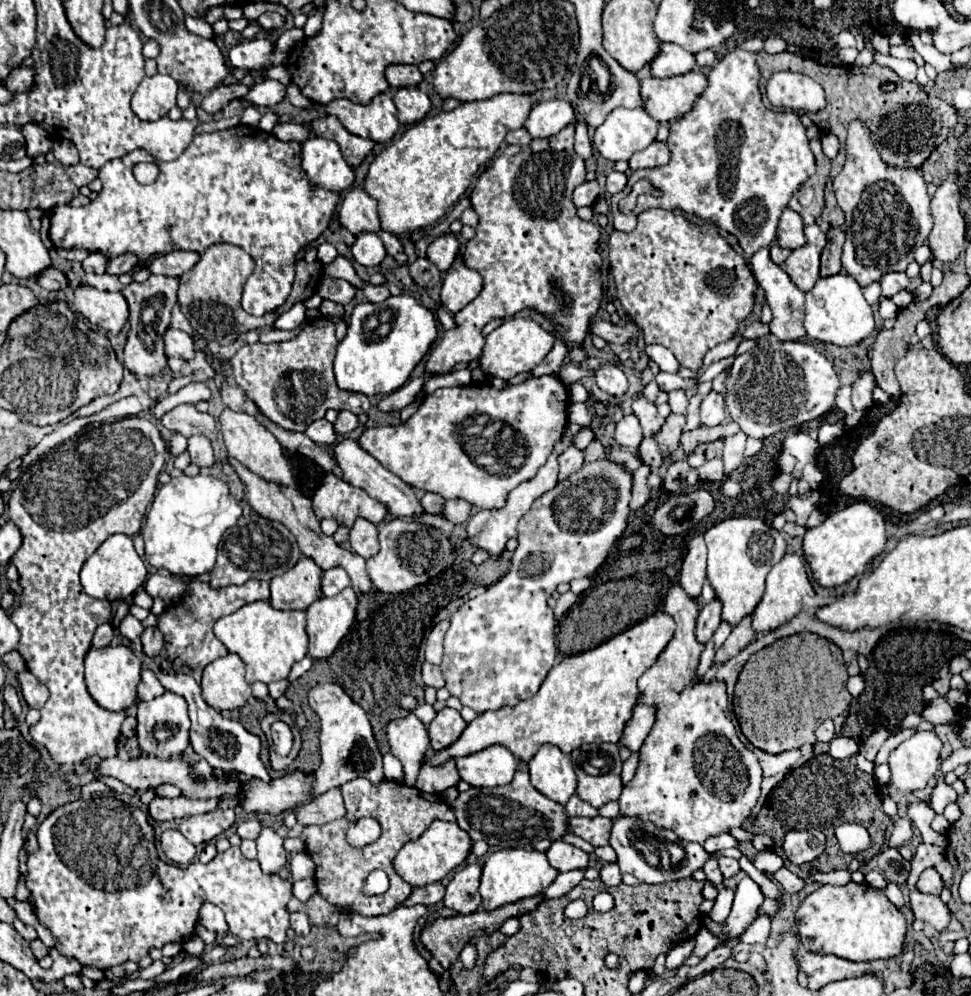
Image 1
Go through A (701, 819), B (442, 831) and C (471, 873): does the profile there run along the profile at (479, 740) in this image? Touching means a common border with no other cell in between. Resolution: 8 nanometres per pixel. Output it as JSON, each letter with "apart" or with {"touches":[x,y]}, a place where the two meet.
{"A":{"touches":[660,652]},"B":"apart","C":"apart"}

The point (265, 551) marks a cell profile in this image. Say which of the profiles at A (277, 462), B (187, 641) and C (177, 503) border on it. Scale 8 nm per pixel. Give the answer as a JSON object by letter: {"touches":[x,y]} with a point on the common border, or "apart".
{"A":"apart","B":{"touches":[238,585]},"C":{"touches":[220,542]}}

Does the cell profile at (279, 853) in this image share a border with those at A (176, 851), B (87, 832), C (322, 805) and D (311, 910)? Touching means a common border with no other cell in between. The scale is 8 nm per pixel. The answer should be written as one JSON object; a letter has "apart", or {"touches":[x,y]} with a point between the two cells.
{"A":"apart","B":{"touches":[264,871]},"C":"apart","D":"apart"}

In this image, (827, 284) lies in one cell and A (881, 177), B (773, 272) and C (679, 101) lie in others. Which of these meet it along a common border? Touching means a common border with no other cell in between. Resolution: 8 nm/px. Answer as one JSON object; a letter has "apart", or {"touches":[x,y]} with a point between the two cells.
{"A":{"touches":[853,279]},"B":{"touches":[804,316]},"C":"apart"}

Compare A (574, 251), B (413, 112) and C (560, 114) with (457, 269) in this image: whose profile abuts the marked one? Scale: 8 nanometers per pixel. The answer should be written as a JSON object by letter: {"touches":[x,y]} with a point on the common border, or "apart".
{"A":{"touches":[482,282]},"B":"apart","C":"apart"}

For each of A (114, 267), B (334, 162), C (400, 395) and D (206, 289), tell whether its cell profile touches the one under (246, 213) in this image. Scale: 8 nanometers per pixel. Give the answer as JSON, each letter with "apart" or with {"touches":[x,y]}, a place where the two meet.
{"A":{"touches":[125,253]},"B":{"touches":[308,178]},"C":"apart","D":{"touches":[248,276]}}

